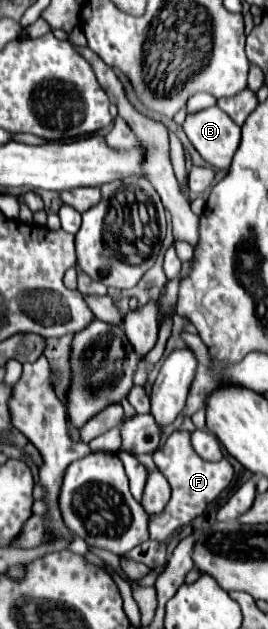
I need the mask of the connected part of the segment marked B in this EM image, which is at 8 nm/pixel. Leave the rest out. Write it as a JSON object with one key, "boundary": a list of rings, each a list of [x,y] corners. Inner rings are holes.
{"boundary":[[[208,107],[188,115],[184,133],[206,163],[224,171],[230,169],[240,145],[240,127],[220,107]]]}

